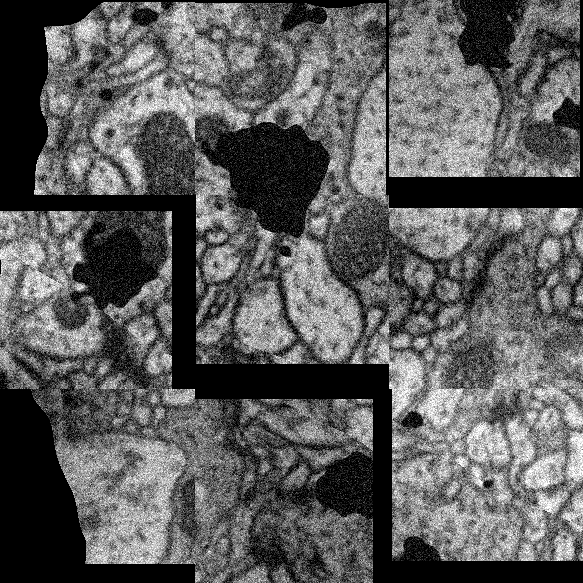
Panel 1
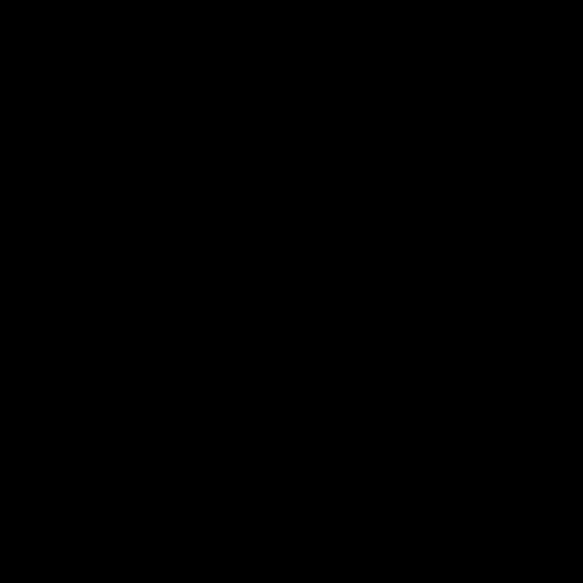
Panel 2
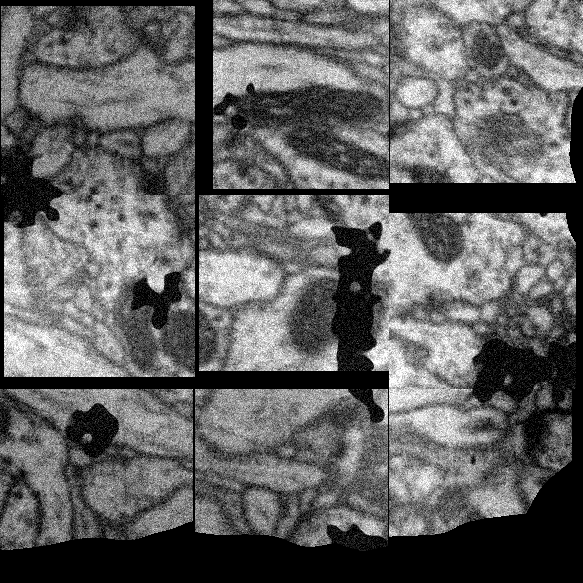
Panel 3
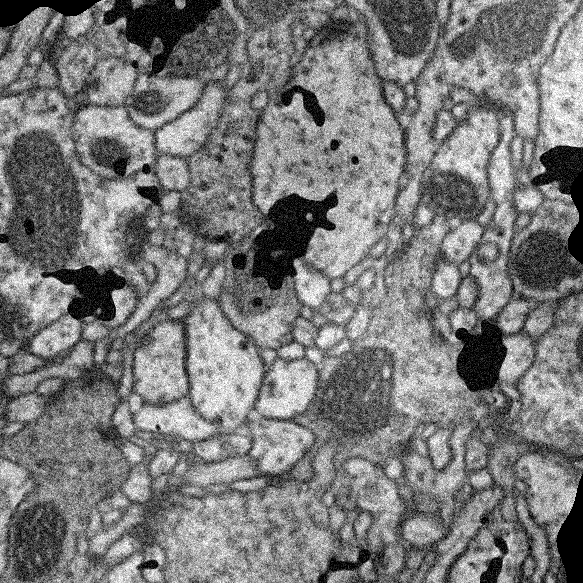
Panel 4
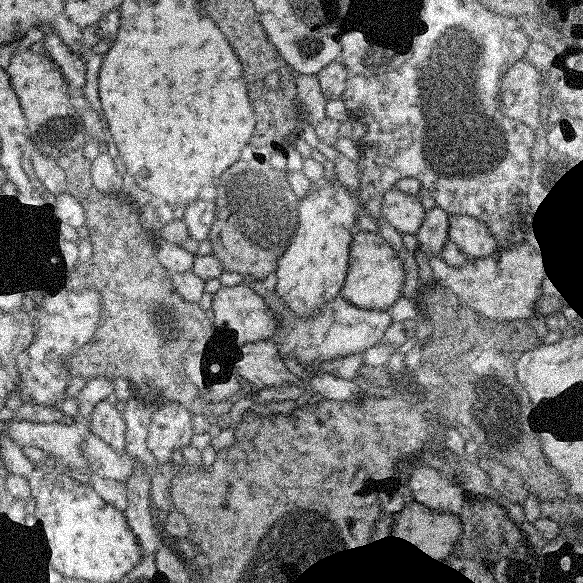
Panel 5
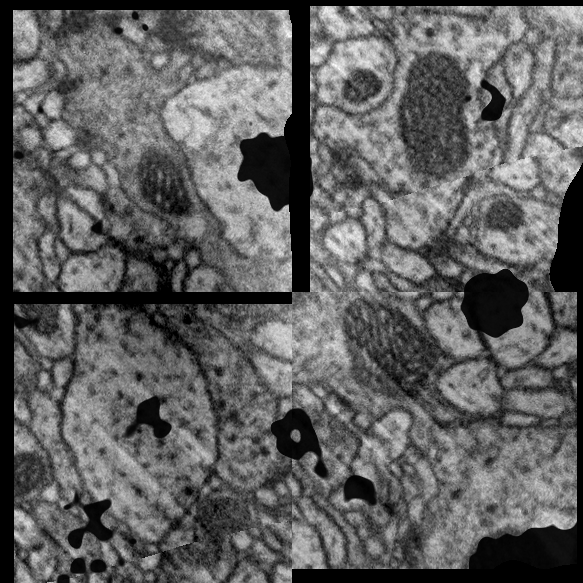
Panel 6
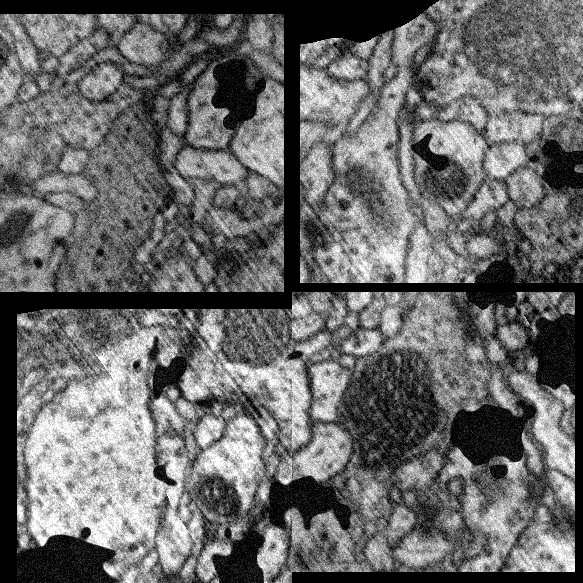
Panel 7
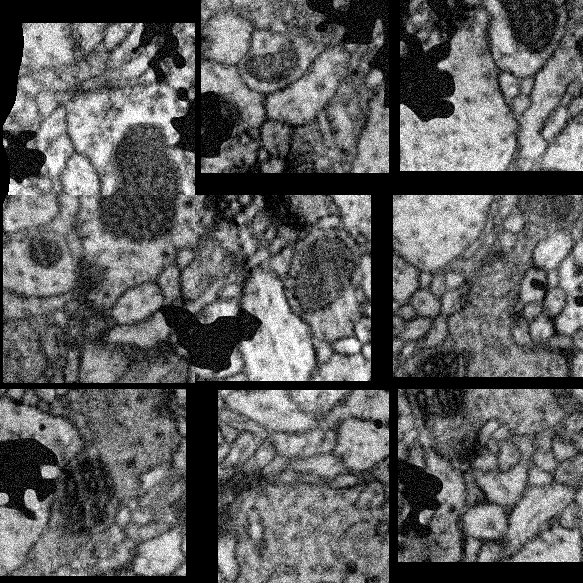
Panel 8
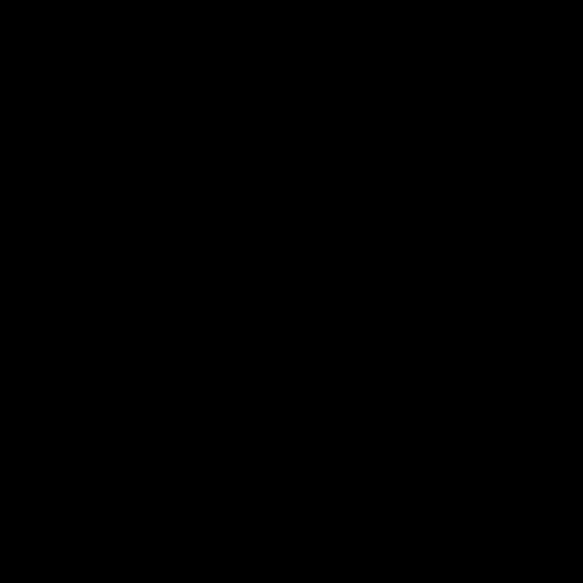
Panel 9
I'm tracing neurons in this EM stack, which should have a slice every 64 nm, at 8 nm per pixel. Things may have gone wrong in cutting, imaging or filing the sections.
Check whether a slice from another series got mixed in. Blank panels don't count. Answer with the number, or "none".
3

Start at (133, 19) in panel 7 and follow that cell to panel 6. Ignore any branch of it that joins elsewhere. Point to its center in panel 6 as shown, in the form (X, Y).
(370, 218)

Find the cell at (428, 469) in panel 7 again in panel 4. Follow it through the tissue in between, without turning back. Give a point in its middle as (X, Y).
(372, 491)

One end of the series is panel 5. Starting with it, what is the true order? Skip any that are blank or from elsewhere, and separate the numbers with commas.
5, 1, 8, 4, 6, 7

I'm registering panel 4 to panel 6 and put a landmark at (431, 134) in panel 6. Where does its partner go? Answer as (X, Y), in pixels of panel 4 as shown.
(48, 213)

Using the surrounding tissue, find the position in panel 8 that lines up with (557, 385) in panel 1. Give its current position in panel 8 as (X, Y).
(524, 401)

